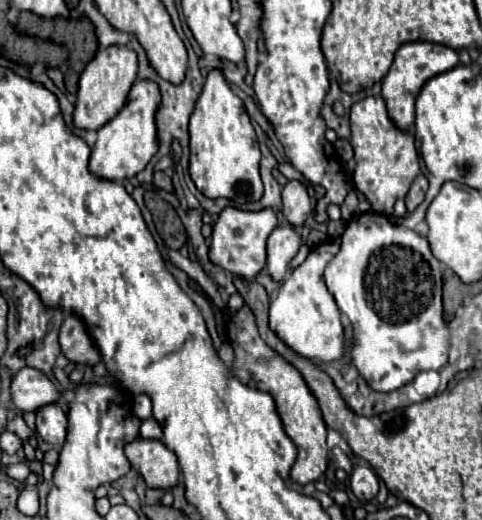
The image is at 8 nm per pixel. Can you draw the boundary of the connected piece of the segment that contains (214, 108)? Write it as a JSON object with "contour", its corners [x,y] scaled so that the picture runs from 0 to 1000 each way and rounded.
{"contour":[[[438,133],[405,213],[392,229],[392,337],[409,363],[434,379],[471,379],[492,390],[533,387],[546,375],[537,315],[541,290],[504,194],[479,175],[463,133]]]}

